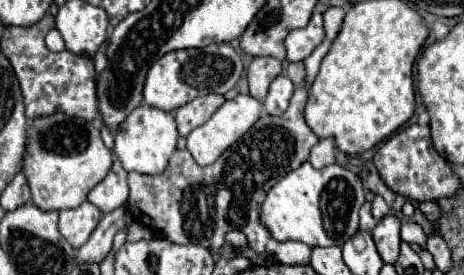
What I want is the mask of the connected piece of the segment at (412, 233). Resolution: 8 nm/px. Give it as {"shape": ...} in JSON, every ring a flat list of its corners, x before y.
{"shape":[[405,222,401,226,401,240,409,242,409,244,425,244,427,234,423,232,423,228,417,222]]}

